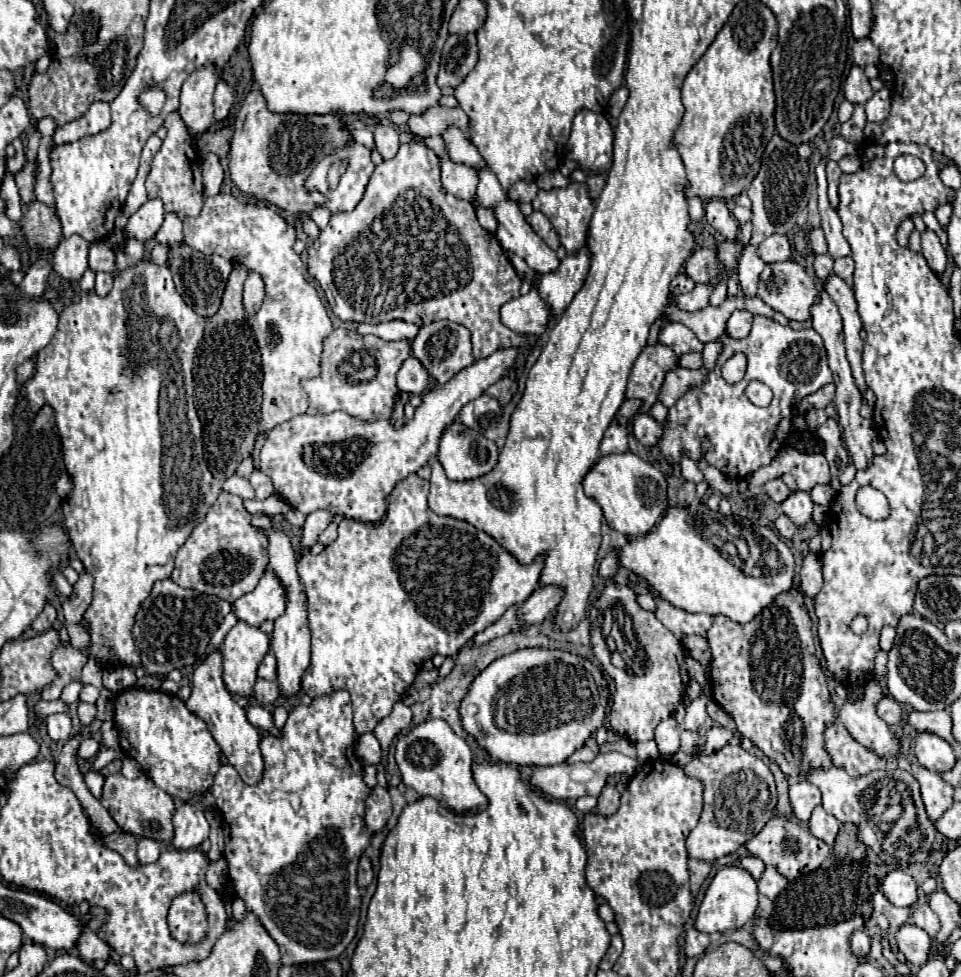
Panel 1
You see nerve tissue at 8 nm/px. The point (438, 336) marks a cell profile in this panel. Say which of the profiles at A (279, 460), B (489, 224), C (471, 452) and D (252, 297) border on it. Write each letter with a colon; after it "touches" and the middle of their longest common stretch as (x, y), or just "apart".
A: touches (456, 373)
B: apart
C: apart
D: apart

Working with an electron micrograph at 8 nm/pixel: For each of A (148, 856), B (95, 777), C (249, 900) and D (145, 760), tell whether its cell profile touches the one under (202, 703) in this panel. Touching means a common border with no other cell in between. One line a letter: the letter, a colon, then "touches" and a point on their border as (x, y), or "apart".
A: apart
B: apart
C: touches (263, 766)
D: touches (207, 727)

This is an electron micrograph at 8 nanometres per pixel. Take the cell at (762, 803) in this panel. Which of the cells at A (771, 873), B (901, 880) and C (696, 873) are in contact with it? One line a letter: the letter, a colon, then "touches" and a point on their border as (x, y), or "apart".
A: apart
B: apart
C: touches (701, 859)

